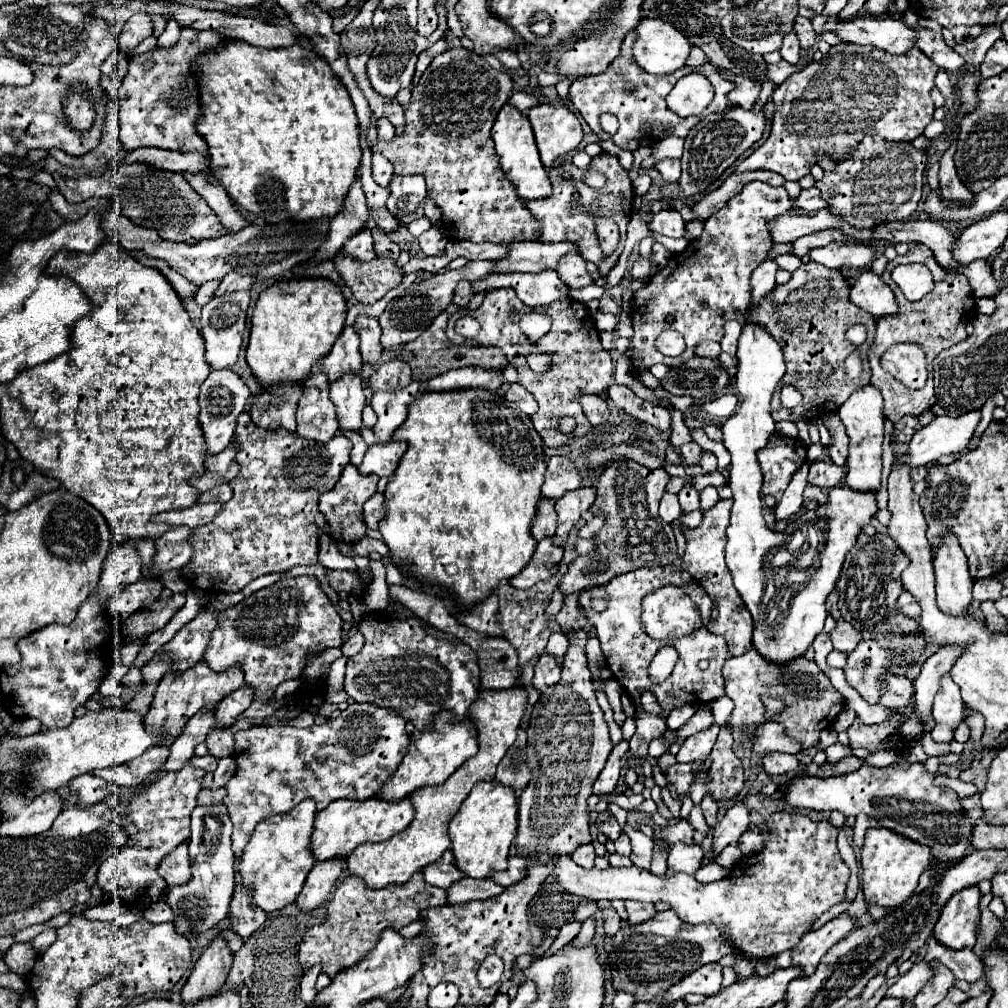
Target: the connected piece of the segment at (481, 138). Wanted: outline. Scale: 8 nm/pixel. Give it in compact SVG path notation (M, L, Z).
M452 47L432 59L430 67L420 77L420 83L412 89L412 103L406 109L406 131L396 135L390 143L376 141L372 151L382 153L392 165L394 173L420 173L426 177L430 197L442 211L442 229L450 239L474 241L474 243L512 243L512 241L536 241L540 237L540 225L536 217L520 203L516 189L500 167L500 159L490 137L490 129L502 105L512 95L512 79L488 65L486 59L468 53L464 47Z

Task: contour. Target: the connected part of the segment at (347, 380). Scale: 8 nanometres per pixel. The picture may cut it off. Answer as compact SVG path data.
M346 373L340 381L332 383L330 397L336 407L340 431L362 431L362 409L366 405L364 385L358 373Z

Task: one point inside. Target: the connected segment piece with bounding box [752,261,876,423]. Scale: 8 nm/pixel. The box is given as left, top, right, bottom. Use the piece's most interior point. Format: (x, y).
(822, 340)

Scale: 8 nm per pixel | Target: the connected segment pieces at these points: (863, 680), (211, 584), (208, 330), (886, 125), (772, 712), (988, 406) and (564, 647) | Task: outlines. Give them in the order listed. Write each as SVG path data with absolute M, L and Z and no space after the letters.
M860 641L858 647L848 655L844 675L848 683L872 705L880 697L880 675L892 671L894 663L888 659L888 651L878 641Z
M244 411L240 413L236 425L234 447L236 447L236 463L240 465L238 475L230 481L234 495L228 503L222 505L216 519L192 529L190 543L194 555L190 563L182 567L182 575L186 577L186 581L192 587L198 587L208 593L242 591L250 581L254 581L260 575L282 573L296 565L318 563L318 537L322 533L328 533L324 515L318 511L318 497L330 491L338 483L340 471L350 463L352 441L344 435L336 435L328 443L318 443L302 439L296 433L284 431L282 427L274 431L260 429L250 421L250 415Z
M234 291L220 297L212 297L208 305L202 307L202 337L206 341L206 361L212 369L228 369L236 363L240 345L242 345L242 333L246 329L246 311L250 303L250 291Z
M838 43L830 47L820 61L812 61L806 69L788 77L772 93L774 103L774 121L772 133L748 159L744 159L736 171L756 171L768 169L780 173L786 181L798 181L810 173L810 167L816 165L816 151L822 147L828 157L844 159L844 153L852 151L864 135L882 133L890 141L914 141L922 135L924 127L932 123L934 103L930 99L930 89L934 87L934 77L938 65L932 63L918 47L906 51L904 55L888 55L876 47L860 47L854 43Z
M764 695L764 707L766 707L766 715L768 719L780 715L782 707L784 707L784 701L782 699L776 699L774 695Z
M991 396L990 398L987 399L985 404L983 405L981 409L981 420L980 423L971 439L971 443L973 443L972 448L967 448L965 451L972 451L978 447L978 444L980 442L980 439L988 427L988 425L991 423L993 419L993 411L995 409L996 405L994 403L994 398Z
M552 633L550 635L550 641L548 641L548 647L546 647L546 653L548 655L554 655L556 657L556 663L562 667L564 663L564 655L568 651L568 637L564 633Z

